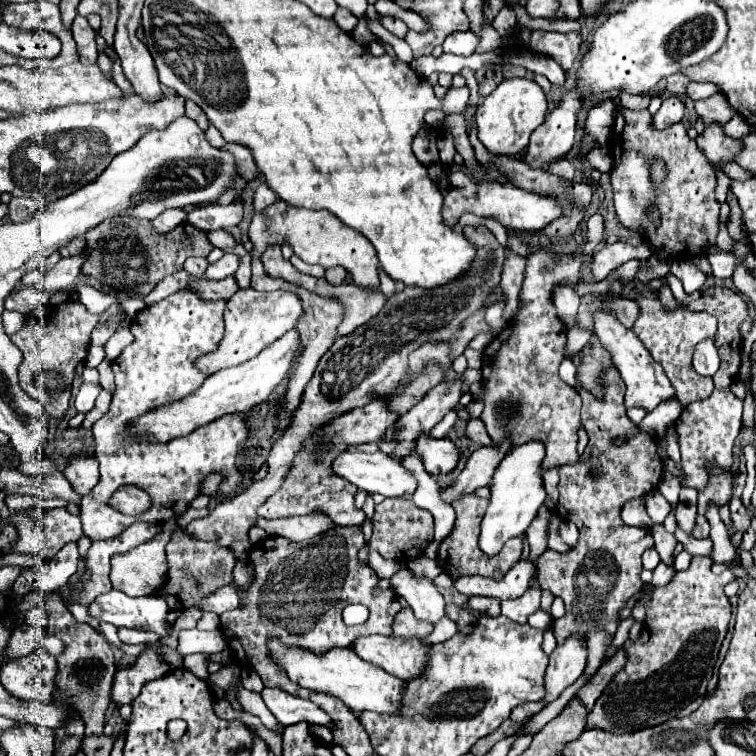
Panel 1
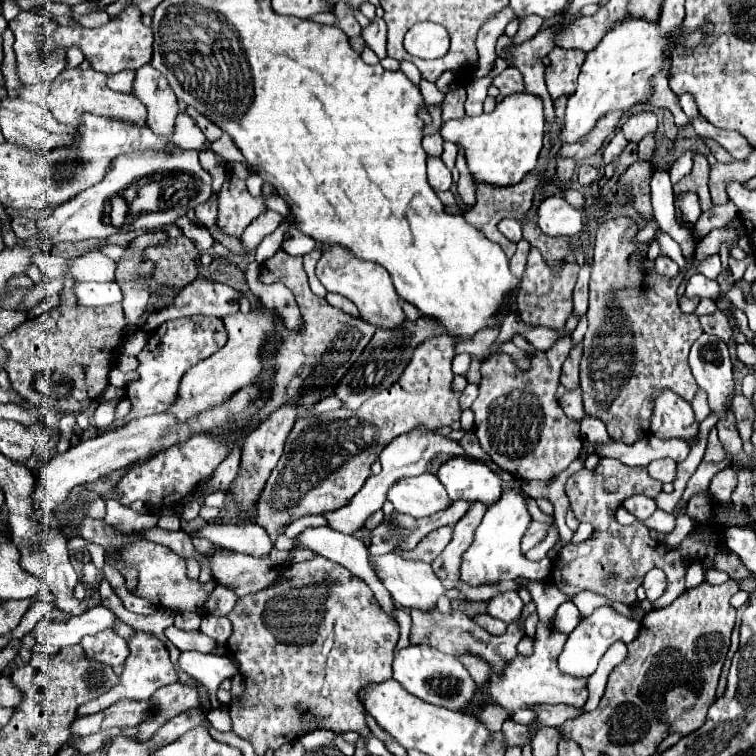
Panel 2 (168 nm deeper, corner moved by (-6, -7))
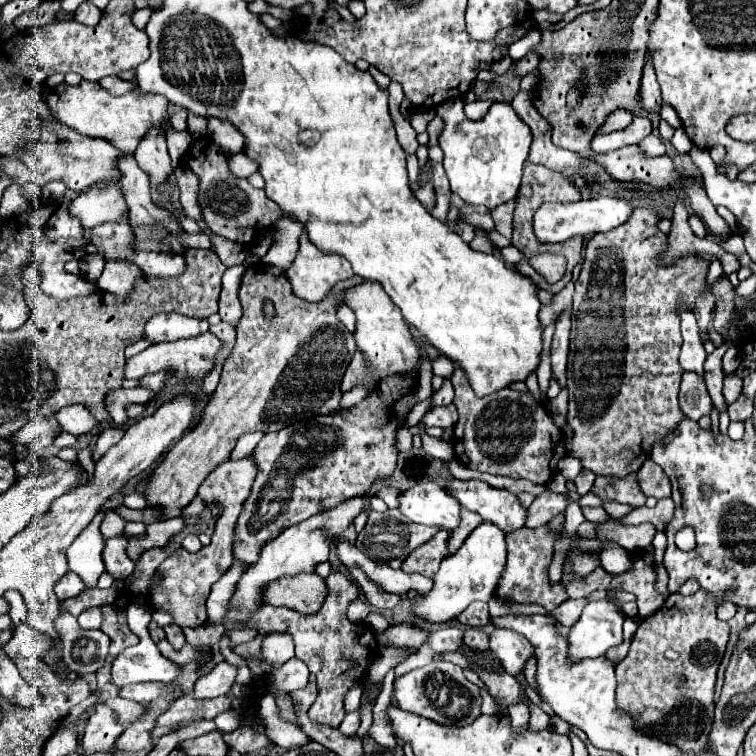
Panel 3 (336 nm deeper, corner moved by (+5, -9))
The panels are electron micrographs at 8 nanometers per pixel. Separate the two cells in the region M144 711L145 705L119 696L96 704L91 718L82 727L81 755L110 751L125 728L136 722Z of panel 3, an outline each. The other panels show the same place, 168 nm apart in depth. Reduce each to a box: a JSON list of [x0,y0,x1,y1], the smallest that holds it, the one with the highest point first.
[[106,697,145,728],[81,702,125,755]]

